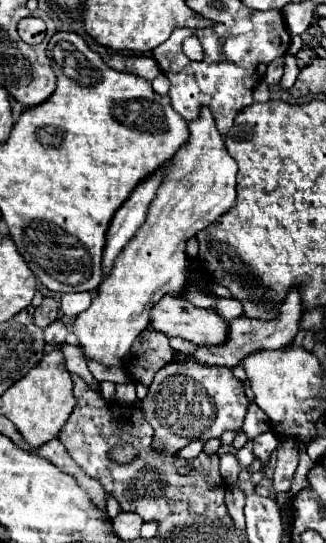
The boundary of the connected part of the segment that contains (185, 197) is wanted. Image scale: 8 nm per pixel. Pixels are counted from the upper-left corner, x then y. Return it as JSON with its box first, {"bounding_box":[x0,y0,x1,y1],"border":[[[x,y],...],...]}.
{"bounding_box":[71,109,237,365],"border":[[[201,109],[201,117],[189,123],[189,131],[191,141],[177,151],[171,171],[163,175],[161,189],[157,189],[157,197],[149,205],[145,225],[117,255],[113,271],[97,287],[91,307],[77,315],[71,327],[85,355],[103,365],[121,365],[133,341],[149,325],[151,307],[161,297],[183,291],[191,269],[185,243],[235,205],[237,163],[227,153],[209,109]]]}

